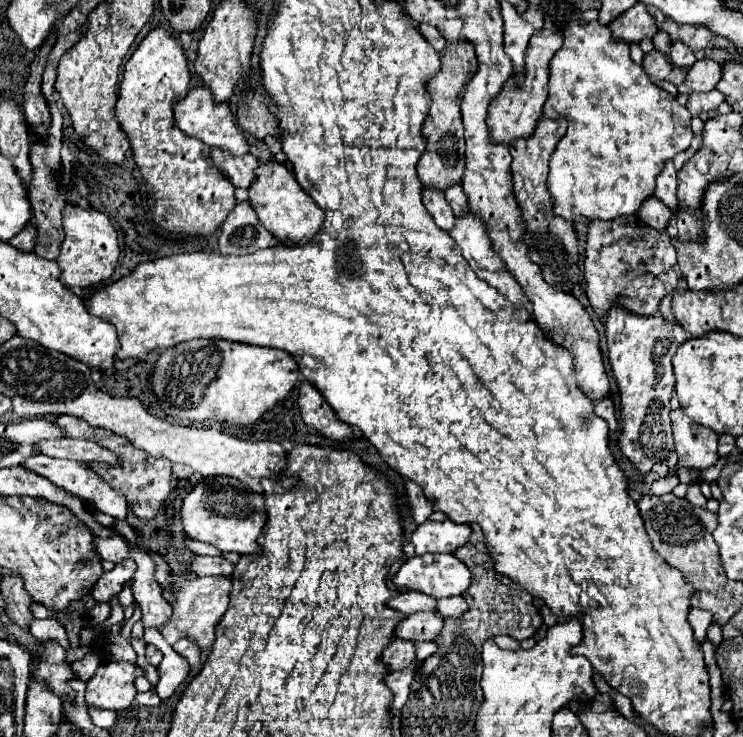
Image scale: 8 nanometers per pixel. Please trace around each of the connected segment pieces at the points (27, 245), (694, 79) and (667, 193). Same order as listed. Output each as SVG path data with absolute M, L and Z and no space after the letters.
M30 222L30 228L26 228L26 232L20 232L14 240L10 240L10 246L14 246L16 250L22 250L22 252L32 252L34 250L34 224Z
M704 58L690 68L686 76L686 86L692 88L694 92L710 92L710 88L712 90L716 88L720 78L722 78L722 66L714 60Z
M670 162L664 170L662 170L662 176L658 176L658 186L656 186L656 198L666 202L668 208L672 208L672 212L676 214L678 212L678 198L676 198L676 190L678 190L678 184L676 184L676 168L674 168L674 162Z

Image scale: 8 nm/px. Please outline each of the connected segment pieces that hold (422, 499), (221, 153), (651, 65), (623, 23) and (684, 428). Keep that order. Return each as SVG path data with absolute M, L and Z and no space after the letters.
M404 480L404 494L406 494L406 506L410 510L410 516L414 518L416 524L424 524L432 514L430 500L426 500L426 496L422 496L422 490L416 488L416 484L410 480Z
M212 148L210 158L212 158L214 166L216 166L222 174L226 174L236 188L248 190L248 188L252 186L252 182L256 180L256 168L260 166L260 162L258 162L252 154L234 156L234 154L230 154L228 150Z
M652 50L650 54L644 56L642 68L646 70L648 78L654 84L658 84L662 80L666 80L666 82L678 82L678 78L680 78L680 70L658 50Z
M640 2L628 8L624 14L620 14L618 20L610 24L610 28L616 40L624 40L628 44L638 44L642 38L652 38L658 32L656 20L646 12L646 8Z
M680 408L672 412L672 432L678 466L704 470L718 460L718 434L710 432L710 428L694 424L694 420L690 420Z

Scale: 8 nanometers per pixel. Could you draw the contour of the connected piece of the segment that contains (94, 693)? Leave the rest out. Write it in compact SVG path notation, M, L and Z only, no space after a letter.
M106 662L88 680L86 704L108 710L126 710L134 696L134 680L144 676L144 670L134 662Z

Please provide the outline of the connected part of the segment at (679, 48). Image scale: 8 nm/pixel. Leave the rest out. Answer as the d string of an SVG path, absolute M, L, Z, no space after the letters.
M672 40L672 46L670 46L670 58L674 64L678 66L692 66L696 62L694 58L694 52L680 40Z

